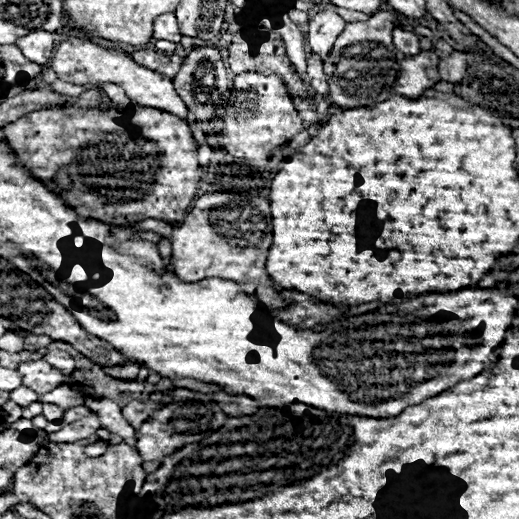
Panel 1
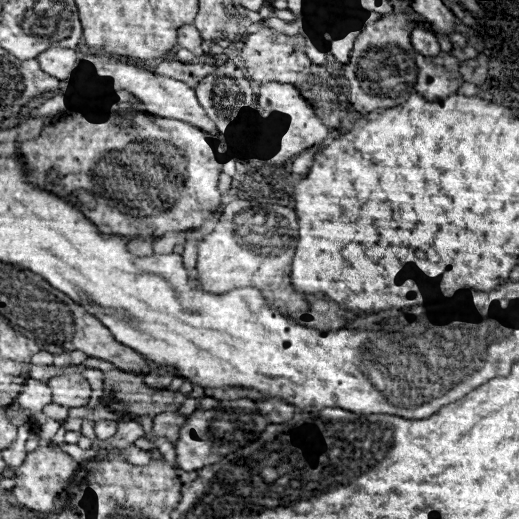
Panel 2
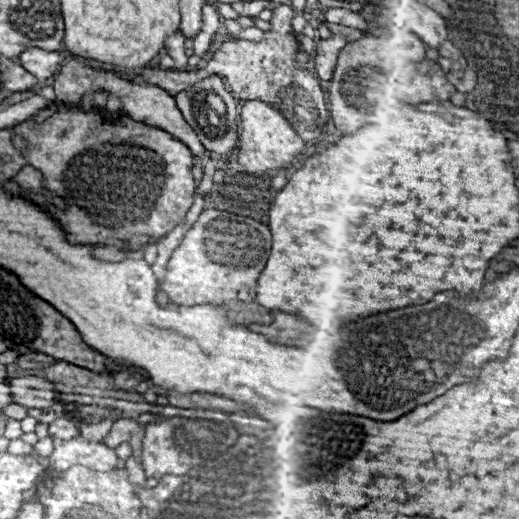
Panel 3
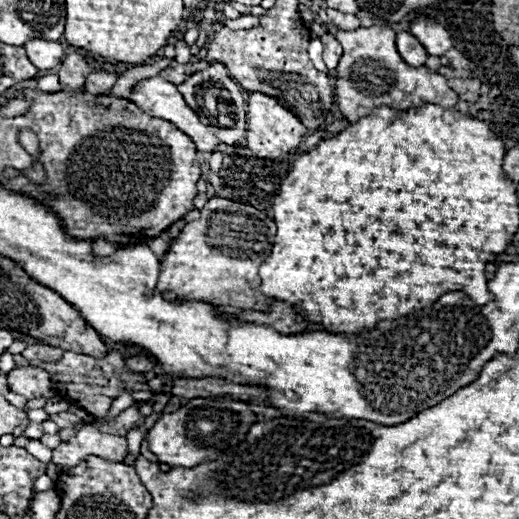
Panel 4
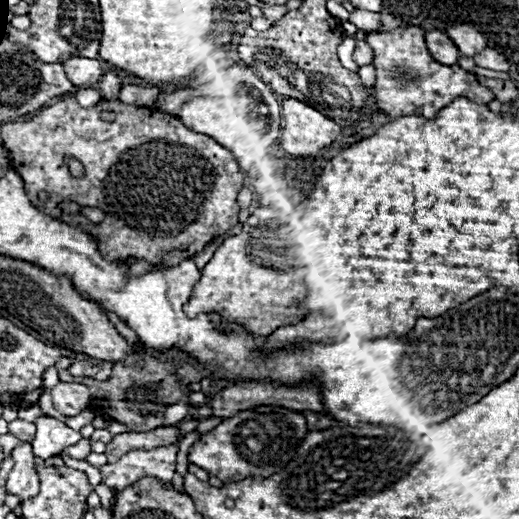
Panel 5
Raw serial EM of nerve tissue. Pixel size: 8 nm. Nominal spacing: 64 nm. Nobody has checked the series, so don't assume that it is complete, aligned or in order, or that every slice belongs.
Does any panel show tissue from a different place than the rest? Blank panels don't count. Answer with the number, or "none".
none

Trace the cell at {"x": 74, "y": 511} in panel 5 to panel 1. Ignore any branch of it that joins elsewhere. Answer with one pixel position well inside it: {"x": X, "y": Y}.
{"x": 9, "y": 450}

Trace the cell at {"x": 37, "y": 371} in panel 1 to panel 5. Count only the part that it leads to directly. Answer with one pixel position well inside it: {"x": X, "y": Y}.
{"x": 72, "y": 399}

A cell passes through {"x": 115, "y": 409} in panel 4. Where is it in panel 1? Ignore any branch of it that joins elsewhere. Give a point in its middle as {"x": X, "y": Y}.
{"x": 80, "y": 429}

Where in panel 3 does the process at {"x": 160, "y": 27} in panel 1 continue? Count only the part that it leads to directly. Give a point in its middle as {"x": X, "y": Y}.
{"x": 175, "y": 44}

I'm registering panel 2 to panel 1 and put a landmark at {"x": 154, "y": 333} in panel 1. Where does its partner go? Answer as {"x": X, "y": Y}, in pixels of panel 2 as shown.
{"x": 186, "y": 343}

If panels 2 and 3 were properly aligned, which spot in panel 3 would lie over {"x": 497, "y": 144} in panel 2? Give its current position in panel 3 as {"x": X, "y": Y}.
{"x": 479, "y": 150}

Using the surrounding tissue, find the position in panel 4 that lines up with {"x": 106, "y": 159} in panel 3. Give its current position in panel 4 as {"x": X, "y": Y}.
{"x": 111, "y": 149}

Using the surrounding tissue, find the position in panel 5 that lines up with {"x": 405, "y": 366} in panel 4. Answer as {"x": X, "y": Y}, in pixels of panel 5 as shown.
{"x": 444, "y": 363}

